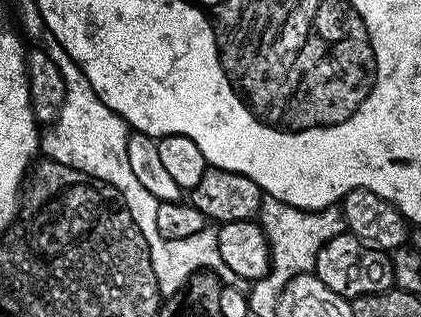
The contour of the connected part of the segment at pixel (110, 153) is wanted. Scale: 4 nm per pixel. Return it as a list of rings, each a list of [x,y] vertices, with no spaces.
[[[46,41],[43,48],[51,56],[51,60],[55,60],[63,76],[65,99],[56,122],[52,123],[53,134],[40,135],[40,153],[48,161],[70,166],[87,176],[103,180],[121,193],[121,198],[131,212],[135,228],[144,231],[144,236],[149,238],[150,246],[153,247],[153,265],[158,272],[157,286],[161,289],[162,295],[173,294],[198,270],[213,270],[220,267],[221,257],[216,229],[206,228],[185,239],[167,239],[160,234],[156,224],[158,200],[151,196],[151,192],[147,192],[147,188],[143,188],[143,184],[139,184],[139,180],[135,180],[135,172],[131,172],[131,163],[127,160],[130,127],[125,125],[125,121],[116,112],[107,108],[103,100],[99,100],[95,88],[91,88],[87,76],[83,76],[79,64],[75,64],[75,60],[67,56],[67,52],[58,42]]]

